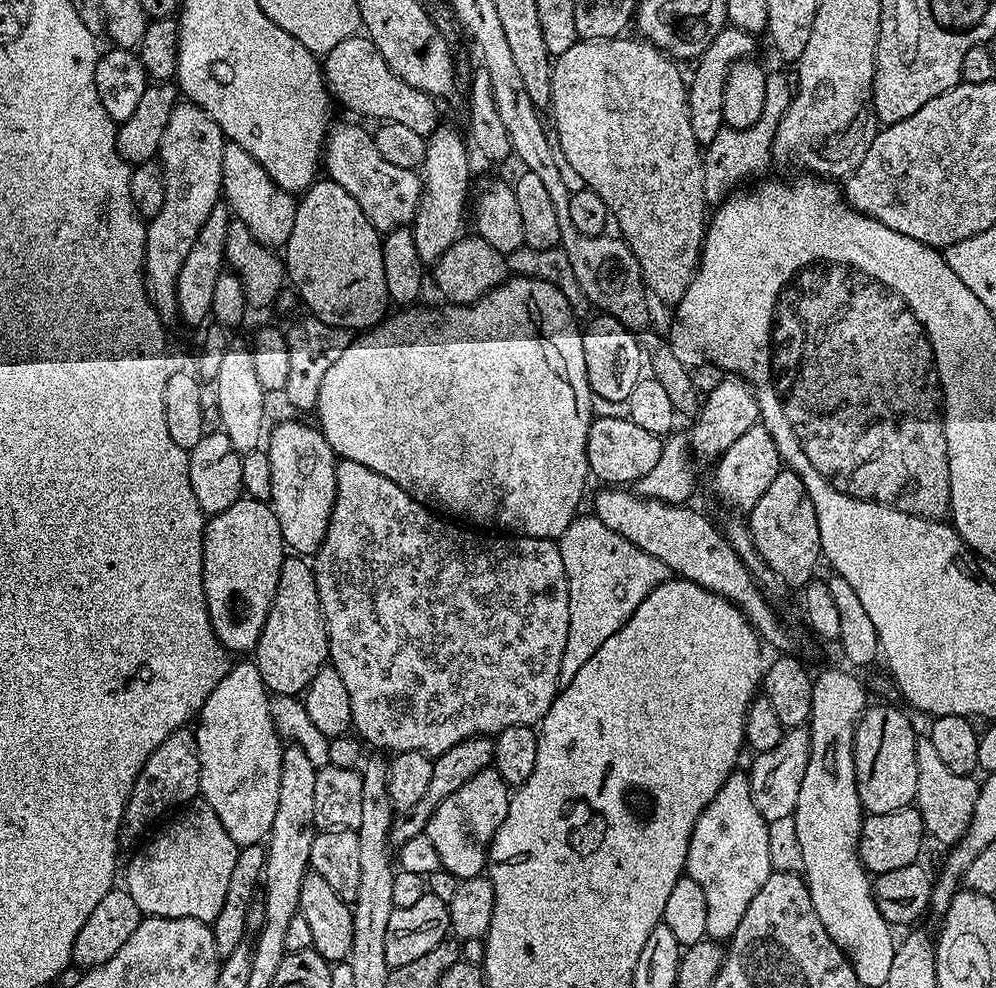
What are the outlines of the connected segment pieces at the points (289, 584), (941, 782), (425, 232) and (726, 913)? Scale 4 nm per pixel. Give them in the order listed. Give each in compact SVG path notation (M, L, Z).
M295 554L284 557L276 579L276 593L256 643L254 663L269 693L296 697L307 689L318 669L329 663L328 631L318 602L312 564L305 557Z
M920 734L916 738L916 761L918 762L918 786L916 787L916 799L914 807L920 811L920 817L924 823L925 833L932 836L943 846L957 844L970 826L972 815L974 814L974 802L978 802L980 784L972 776L959 776L954 774L954 770L948 769L942 763L942 757L938 755L934 742L928 740L927 735Z
M440 126L427 137L427 141L428 149L422 165L422 206L410 227L421 260L431 266L462 235L460 227L464 224L464 207L470 204L468 179L472 176L472 168L468 165L469 145L466 140L464 145L463 138L454 129Z
M740 770L733 771L732 775L726 778L718 794L714 794L714 798L702 810L698 822L694 822L694 834L690 834L690 846L684 867L686 874L694 878L698 886L702 886L702 894L706 894L707 939L721 942L731 940L750 902L754 902L754 894L762 890L762 882L766 882L766 878L770 878L770 874L774 871L770 862L768 825L769 821L764 820L762 814L758 814L758 806L754 806L747 775L743 771L740 773Z

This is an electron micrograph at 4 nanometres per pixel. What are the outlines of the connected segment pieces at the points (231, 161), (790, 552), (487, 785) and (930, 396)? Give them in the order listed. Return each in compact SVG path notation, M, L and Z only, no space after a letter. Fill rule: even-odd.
M231 142L226 144L225 154L222 156L220 190L223 203L228 203L228 208L232 211L231 215L247 226L259 244L264 244L267 248L283 249L290 238L290 230L294 230L297 197L279 188L253 156L246 154L242 146Z
M787 470L779 472L774 482L770 482L766 494L762 494L747 513L746 523L758 554L762 554L766 566L770 566L789 589L800 590L805 584L812 583L817 575L816 563L822 560L818 518L814 502L810 502L810 494L806 494L806 486L798 474Z
M489 766L436 807L428 819L426 834L440 858L439 867L454 874L459 881L481 875L488 864L488 846L506 818L509 799L509 784L495 766Z
M797 273L791 283L780 293L778 301L774 306L774 323L770 328L770 361L772 371L776 381L776 390L780 394L780 399L784 404L786 418L790 418L790 426L794 430L795 445L800 447L800 451L806 453L806 458L810 458L810 463L814 465L814 470L834 486L842 494L854 497L855 500L873 500L876 504L881 504L887 508L898 510L904 516L917 516L929 522L940 522L940 519L949 515L952 506L952 468L948 464L948 451L946 450L946 434L944 433L944 417L942 415L942 381L940 375L936 373L936 355L932 349L932 343L928 333L918 322L916 315L898 314L882 320L870 320L870 324L858 320L854 326L862 328L852 328L848 332L850 338L822 338L820 334L826 330L836 330L834 326L830 328L828 324L836 324L842 320L832 320L832 314L836 308L830 308L832 304L824 296L826 292L810 292L810 280L808 276Z

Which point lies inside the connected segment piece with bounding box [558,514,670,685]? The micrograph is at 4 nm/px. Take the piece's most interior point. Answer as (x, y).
(608, 577)

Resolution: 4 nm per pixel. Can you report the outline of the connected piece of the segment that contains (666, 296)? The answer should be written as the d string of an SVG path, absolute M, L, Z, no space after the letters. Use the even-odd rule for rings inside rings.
M613 38L610 40L582 40L576 41L566 54L555 57L552 65L552 102L550 113L556 123L556 136L558 149L566 156L567 161L582 174L585 185L602 198L602 202L608 208L611 219L616 222L619 235L628 243L628 248L634 250L634 258L638 258L640 269L644 275L644 285L649 293L656 296L664 304L675 306L686 294L693 276L696 274L700 263L700 249L704 247L706 235L706 203L703 196L703 158L702 145L694 138L694 130L690 127L690 110L688 109L688 84L686 76L680 73L681 65L667 52L645 42L643 39L624 40L625 38Z

